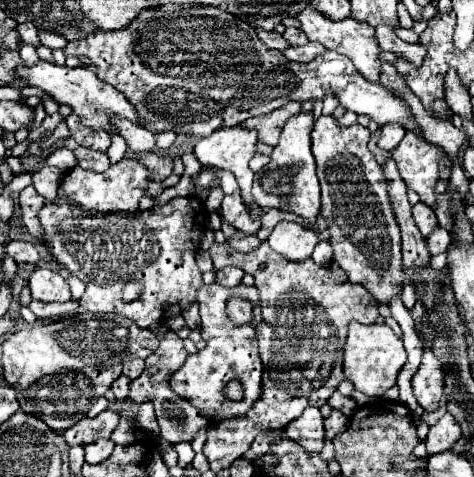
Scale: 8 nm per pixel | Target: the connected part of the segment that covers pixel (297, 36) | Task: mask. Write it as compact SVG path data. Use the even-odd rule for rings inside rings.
M286 28L284 38L288 40L290 46L304 46L308 42L308 36L302 30L298 30L298 28Z

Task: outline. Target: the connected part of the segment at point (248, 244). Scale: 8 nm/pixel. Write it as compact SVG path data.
M236 232L236 234L230 238L230 246L236 248L238 252L242 252L242 254L252 252L252 248L256 250L260 242L262 242L262 240L260 240L258 236L246 236L246 234L242 234L242 232Z

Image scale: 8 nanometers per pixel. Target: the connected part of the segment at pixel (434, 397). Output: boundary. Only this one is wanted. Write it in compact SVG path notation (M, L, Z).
M424 350L422 364L418 372L412 378L412 388L418 404L426 412L436 412L440 398L442 398L442 388L444 388L444 366L440 358L434 356L432 350Z

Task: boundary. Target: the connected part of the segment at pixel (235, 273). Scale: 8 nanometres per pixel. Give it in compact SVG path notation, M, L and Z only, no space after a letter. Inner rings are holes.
M228 266L228 268L216 272L216 282L222 286L228 286L228 288L238 286L242 282L242 278L244 278L244 272L240 268L234 268L234 266Z

